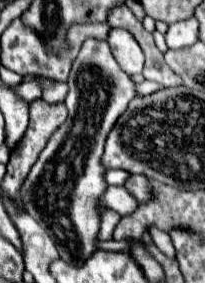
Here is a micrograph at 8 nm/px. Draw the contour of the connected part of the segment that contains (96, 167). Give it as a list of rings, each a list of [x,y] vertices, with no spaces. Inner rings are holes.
[[[87,39],[83,43],[67,83],[69,95],[65,105],[69,117],[49,137],[47,147],[41,151],[37,163],[21,187],[21,197],[25,211],[55,241],[61,259],[83,265],[99,249],[97,233],[101,209],[105,207],[101,203],[101,195],[107,189],[103,177],[107,169],[101,163],[105,139],[119,115],[135,97],[135,83],[129,83],[129,75],[117,67],[109,45],[97,39]]]

